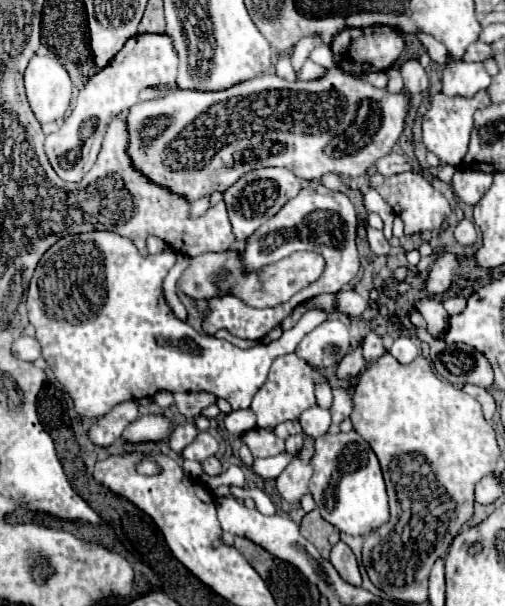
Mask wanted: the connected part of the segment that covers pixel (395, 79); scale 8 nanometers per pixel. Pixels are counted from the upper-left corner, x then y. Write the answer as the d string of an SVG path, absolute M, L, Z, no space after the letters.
M391 68L391 70L387 70L387 76L389 76L389 86L387 86L387 90L389 90L389 92L401 92L401 90L403 90L401 72L395 70L395 68Z

